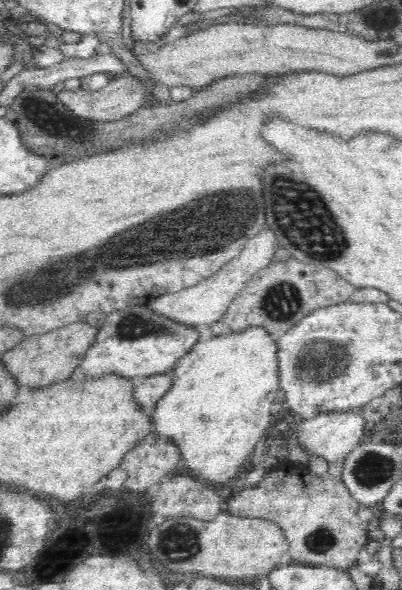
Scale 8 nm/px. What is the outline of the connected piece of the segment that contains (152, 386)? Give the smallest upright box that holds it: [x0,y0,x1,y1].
[135,371,174,416]

